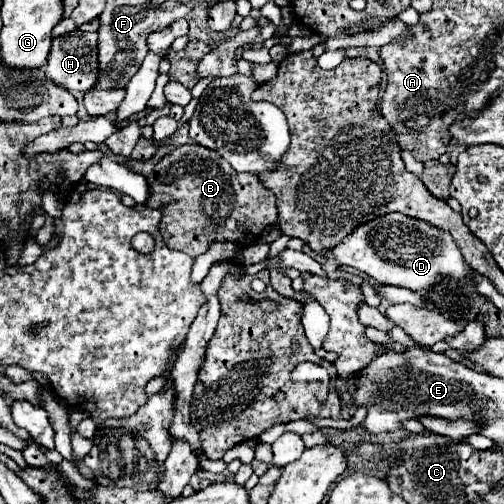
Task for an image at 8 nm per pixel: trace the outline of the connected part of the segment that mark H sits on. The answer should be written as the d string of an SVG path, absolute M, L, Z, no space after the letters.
M74 30L64 36L52 40L52 50L48 56L48 64L44 68L46 78L54 84L70 90L72 94L86 94L98 84L100 68L98 68L98 32L82 32Z

